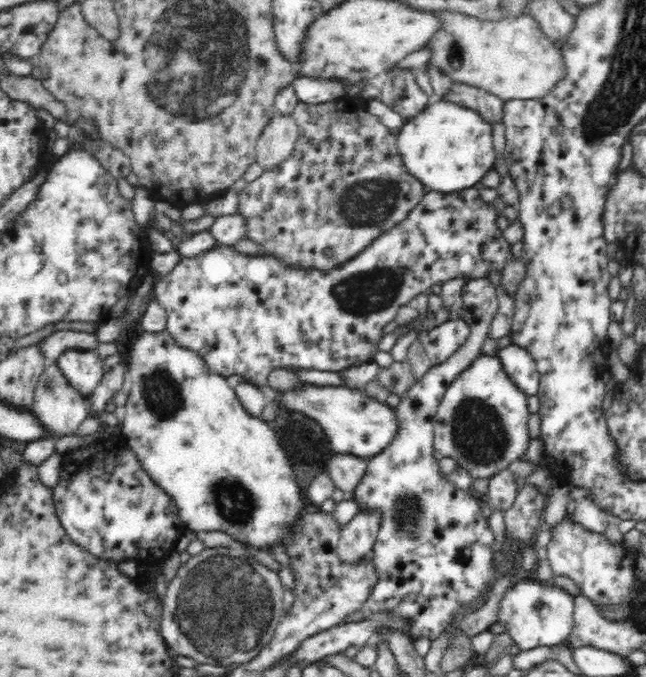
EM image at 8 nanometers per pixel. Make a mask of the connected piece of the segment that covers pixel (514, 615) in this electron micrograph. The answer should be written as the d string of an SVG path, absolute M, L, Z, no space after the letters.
M522 575L505 592L498 621L506 624L507 632L520 650L560 645L568 642L572 636L574 626L572 598L572 595L561 588L542 589L533 578Z

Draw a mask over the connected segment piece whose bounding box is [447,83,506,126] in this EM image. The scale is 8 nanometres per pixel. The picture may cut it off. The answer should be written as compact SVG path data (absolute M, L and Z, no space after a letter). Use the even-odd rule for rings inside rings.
M453 83L453 89L447 100L478 113L490 126L503 122L506 106L505 100L485 90Z

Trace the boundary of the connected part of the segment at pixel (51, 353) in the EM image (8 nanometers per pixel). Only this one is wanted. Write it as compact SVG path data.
M59 330L42 339L36 347L39 348L39 354L48 363L57 363L62 354L76 351L95 351L98 341L94 333L85 333L84 331Z

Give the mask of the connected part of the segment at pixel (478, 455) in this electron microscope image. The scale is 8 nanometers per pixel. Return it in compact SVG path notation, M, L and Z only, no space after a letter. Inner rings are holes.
M480 354L453 382L450 382L442 401L438 404L433 427L435 448L445 457L456 459L474 479L488 478L494 472L506 469L512 461L520 460L530 440L527 398L527 395L510 381L498 356Z

